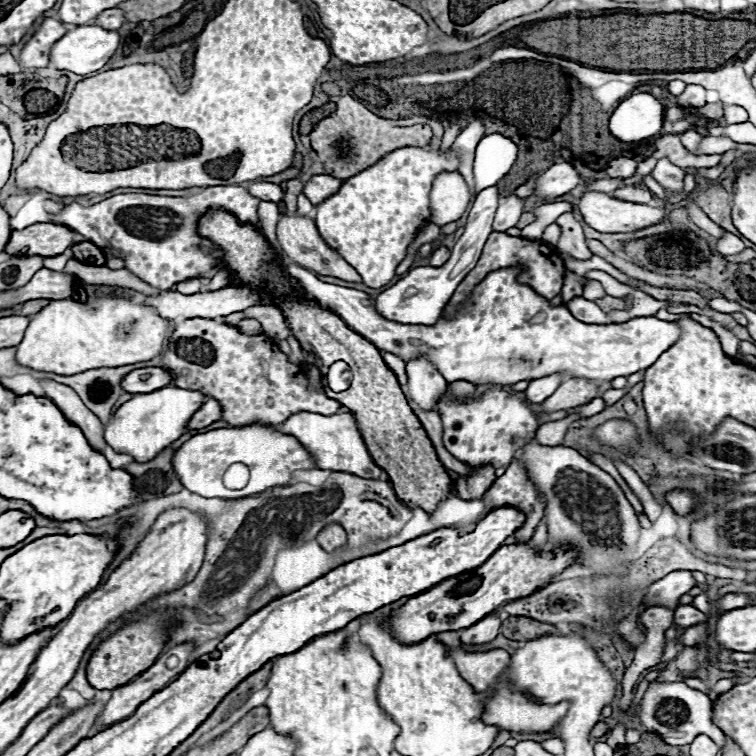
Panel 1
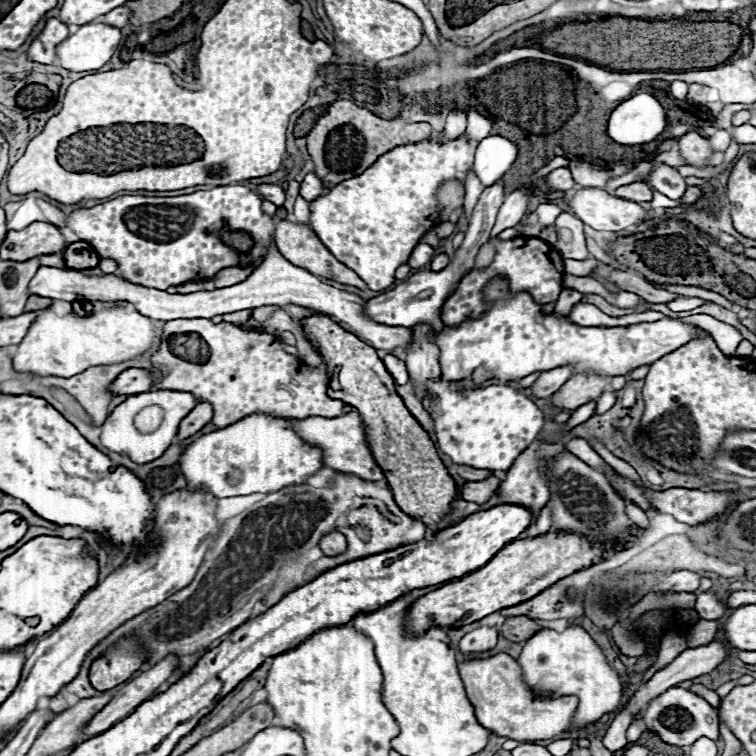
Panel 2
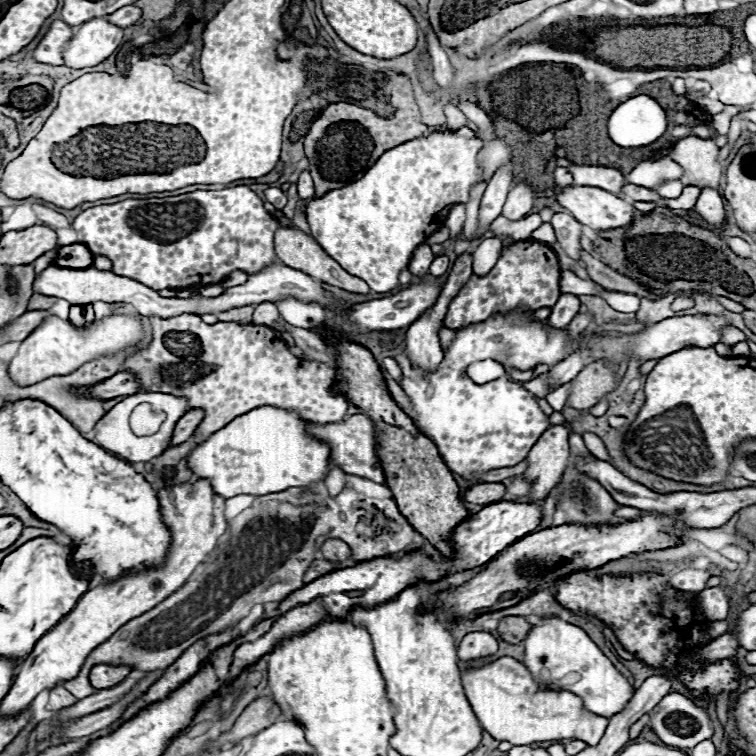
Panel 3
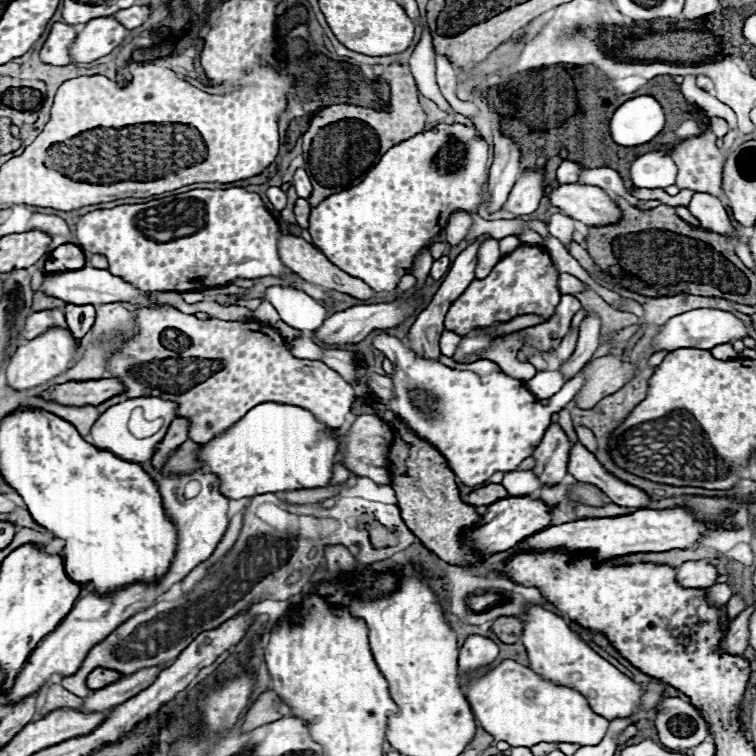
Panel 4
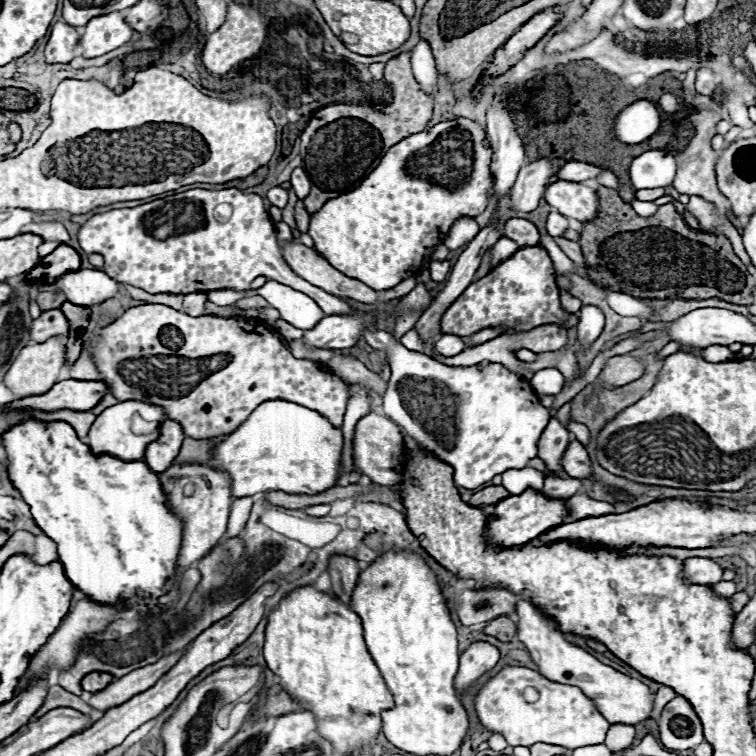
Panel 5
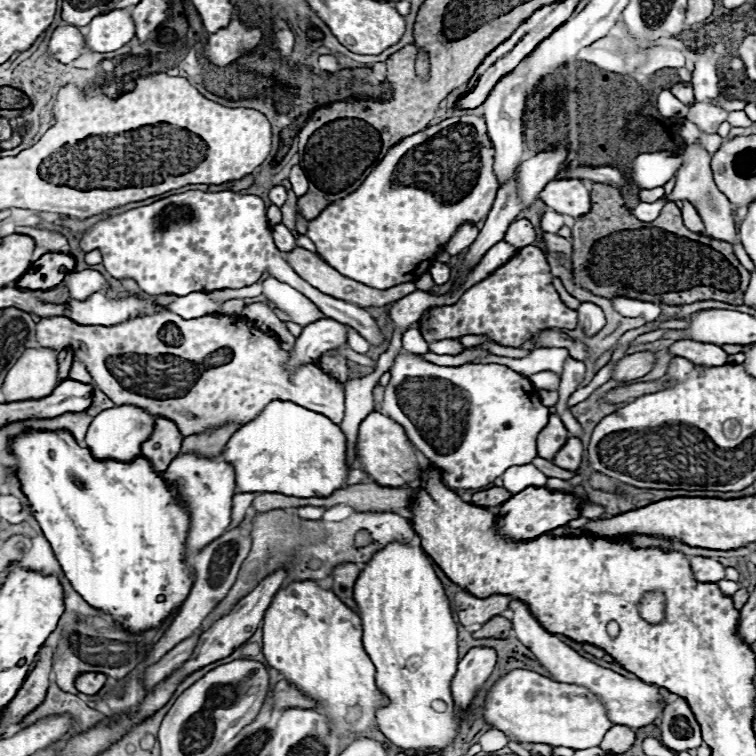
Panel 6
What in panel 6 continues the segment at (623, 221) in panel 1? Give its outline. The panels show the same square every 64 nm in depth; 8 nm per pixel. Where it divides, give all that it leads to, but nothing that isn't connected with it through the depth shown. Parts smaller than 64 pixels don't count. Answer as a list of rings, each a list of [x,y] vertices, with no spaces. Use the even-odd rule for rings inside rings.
[[[578,179],[550,180],[538,198],[554,212],[572,218],[584,216],[590,210],[590,192]]]

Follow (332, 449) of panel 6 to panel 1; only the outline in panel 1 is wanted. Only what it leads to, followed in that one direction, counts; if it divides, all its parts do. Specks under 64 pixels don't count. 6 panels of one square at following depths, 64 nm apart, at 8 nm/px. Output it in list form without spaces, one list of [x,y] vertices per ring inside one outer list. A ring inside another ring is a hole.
[[[246,424],[246,426],[232,426],[232,428],[218,428],[204,434],[192,436],[186,444],[182,444],[174,458],[172,466],[180,478],[180,482],[194,494],[206,496],[206,498],[244,498],[258,492],[264,492],[268,488],[286,486],[294,472],[298,470],[312,470],[316,468],[316,462],[300,444],[296,444],[294,436],[284,436],[284,432],[276,432],[270,424]],[[232,464],[246,464],[250,470],[250,480],[240,490],[228,490],[222,482],[224,472]]]

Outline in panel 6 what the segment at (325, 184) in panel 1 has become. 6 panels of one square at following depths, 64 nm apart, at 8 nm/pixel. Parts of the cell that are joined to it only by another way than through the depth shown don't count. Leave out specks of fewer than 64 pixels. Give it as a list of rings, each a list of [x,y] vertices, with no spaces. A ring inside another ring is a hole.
[[[294,166],[290,170],[290,178],[288,180],[290,180],[292,190],[294,190],[296,196],[304,196],[306,194],[306,190],[308,190],[308,178],[306,178],[306,174],[304,174],[304,170],[300,166]]]

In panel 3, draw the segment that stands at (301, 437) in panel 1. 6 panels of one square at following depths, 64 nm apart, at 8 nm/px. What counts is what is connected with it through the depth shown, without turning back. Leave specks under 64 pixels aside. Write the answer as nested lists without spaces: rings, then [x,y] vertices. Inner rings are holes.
[[[354,414],[350,420],[338,422],[338,424],[310,424],[310,434],[326,444],[330,444],[330,462],[334,466],[340,466],[346,474],[354,474],[360,478],[370,478],[378,484],[384,484],[384,470],[380,464],[380,458],[376,454],[376,426],[366,414]]]

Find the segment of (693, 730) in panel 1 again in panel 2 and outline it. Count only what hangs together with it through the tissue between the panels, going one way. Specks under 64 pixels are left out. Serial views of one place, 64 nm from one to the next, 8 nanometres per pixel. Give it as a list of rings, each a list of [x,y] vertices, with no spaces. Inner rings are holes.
[[[668,688],[664,694],[660,694],[656,700],[650,702],[648,710],[644,712],[646,726],[656,732],[666,744],[672,746],[692,746],[700,736],[706,736],[710,740],[718,738],[718,714],[716,708],[712,708],[704,698],[692,694],[684,688]]]

